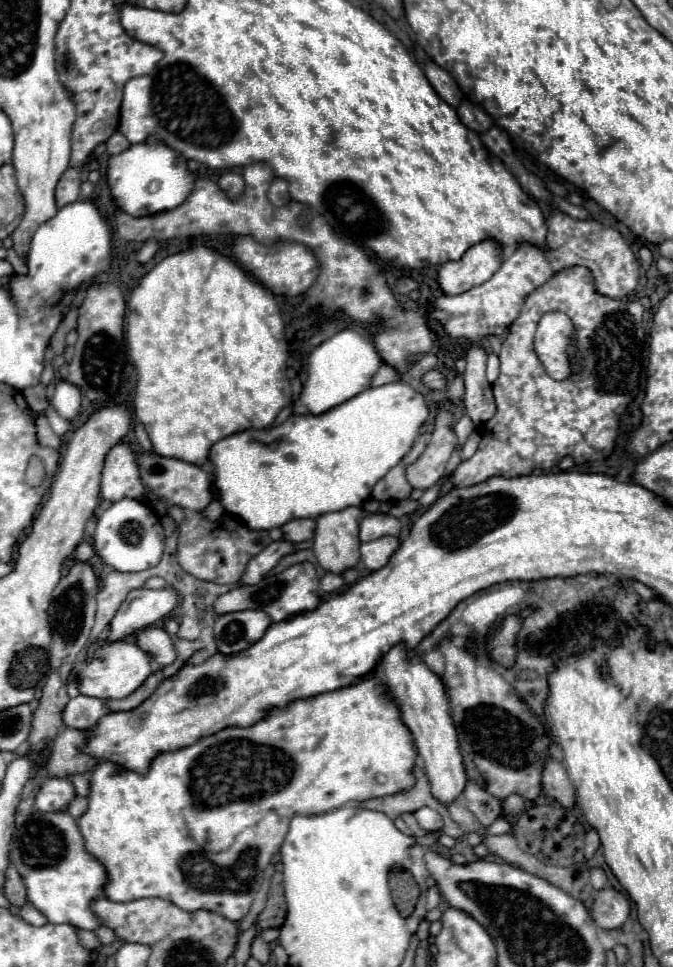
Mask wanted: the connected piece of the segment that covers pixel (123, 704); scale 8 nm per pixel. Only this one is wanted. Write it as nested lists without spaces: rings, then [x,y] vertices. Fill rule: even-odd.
[[[153,673],[153,675],[147,677],[147,681],[137,691],[133,691],[131,695],[127,695],[123,699],[111,699],[107,705],[111,707],[111,711],[129,711],[129,709],[135,709],[157,689],[157,685],[159,685],[159,677]]]

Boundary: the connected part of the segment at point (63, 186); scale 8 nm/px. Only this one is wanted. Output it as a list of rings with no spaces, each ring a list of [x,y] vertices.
[[[75,167],[67,169],[57,183],[57,191],[55,191],[57,207],[65,207],[65,205],[77,201],[79,199],[79,185],[81,185],[81,171]]]

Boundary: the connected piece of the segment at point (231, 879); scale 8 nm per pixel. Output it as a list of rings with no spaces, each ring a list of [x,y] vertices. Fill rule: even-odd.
[[[363,679],[355,685],[331,691],[331,693],[321,693],[309,699],[297,699],[291,701],[287,707],[273,707],[265,713],[265,717],[261,721],[257,721],[251,727],[225,727],[209,737],[199,739],[197,743],[189,745],[189,747],[181,747],[177,751],[169,751],[169,753],[159,753],[147,773],[135,773],[129,769],[123,769],[121,765],[105,759],[101,763],[97,763],[97,767],[91,773],[91,781],[89,781],[89,795],[87,795],[87,811],[77,819],[79,831],[85,839],[85,849],[97,857],[109,875],[109,883],[105,885],[105,895],[111,901],[135,901],[135,899],[143,899],[143,897],[159,897],[159,899],[167,899],[171,903],[175,903],[177,907],[185,909],[185,911],[197,911],[197,909],[207,909],[207,911],[215,911],[231,921],[241,921],[249,907],[253,897],[257,895],[261,881],[263,881],[263,871],[265,867],[271,863],[273,855],[279,851],[285,835],[287,835],[287,827],[291,821],[291,815],[301,813],[301,815],[319,815],[319,813],[327,813],[331,809],[337,809],[349,801],[365,801],[371,797],[383,797],[383,795],[391,795],[403,789],[409,789],[415,779],[411,775],[411,767],[415,763],[415,749],[413,749],[413,741],[411,741],[411,733],[407,731],[407,727],[401,723],[401,715],[399,709],[395,707],[393,701],[385,699],[383,693],[379,691],[379,681],[377,679]],[[185,875],[201,875],[201,889],[197,887],[193,877],[185,877]]]

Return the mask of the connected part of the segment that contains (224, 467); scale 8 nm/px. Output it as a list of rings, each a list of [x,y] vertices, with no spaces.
[[[389,383],[365,389],[349,401],[321,415],[291,415],[283,425],[261,429],[259,441],[253,431],[239,431],[217,441],[209,451],[213,465],[213,487],[227,513],[239,517],[249,529],[273,529],[291,519],[315,519],[323,511],[341,511],[343,507],[363,505],[371,487],[395,467],[411,449],[419,427],[427,419],[427,405],[415,389],[405,383]]]

